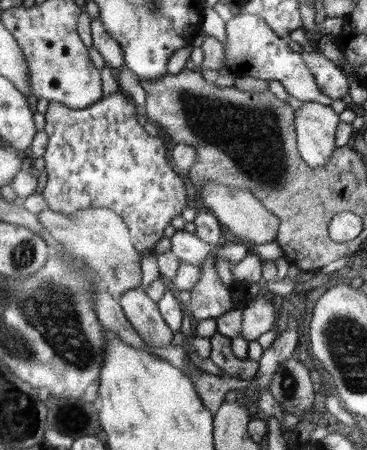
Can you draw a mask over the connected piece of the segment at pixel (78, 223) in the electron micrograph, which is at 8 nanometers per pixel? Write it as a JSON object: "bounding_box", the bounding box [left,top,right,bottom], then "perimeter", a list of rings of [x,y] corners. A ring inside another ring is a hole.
{"bounding_box":[37,208,141,301],"perimeter":[[[45,208],[37,213],[37,219],[56,243],[61,243],[60,246],[71,252],[75,260],[81,260],[89,266],[113,299],[118,301],[125,291],[141,287],[140,255],[133,247],[125,222],[112,209],[87,208],[75,211],[73,215],[63,215]]]}

